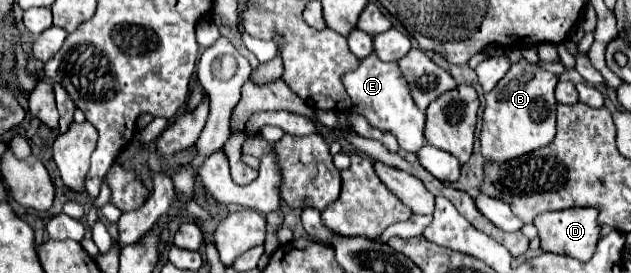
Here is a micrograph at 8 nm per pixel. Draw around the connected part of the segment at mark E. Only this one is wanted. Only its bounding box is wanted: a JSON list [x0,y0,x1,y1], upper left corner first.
[342,53,426,151]

